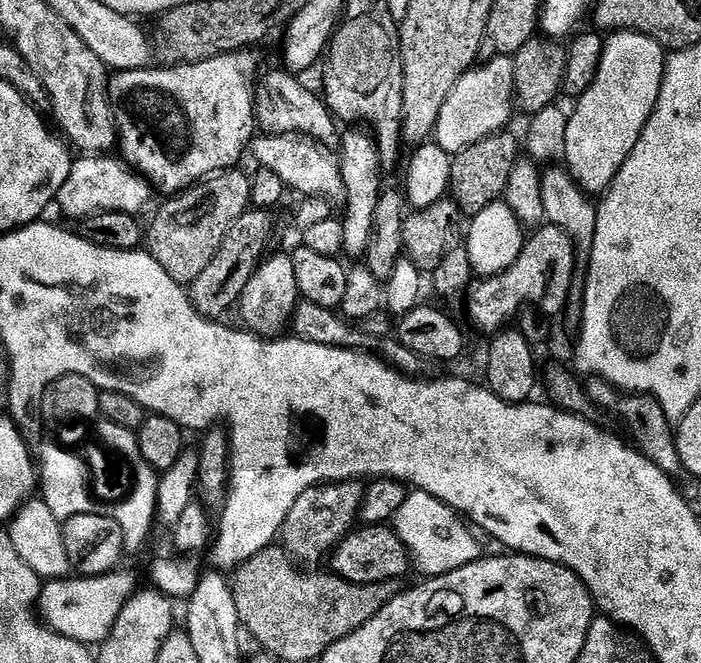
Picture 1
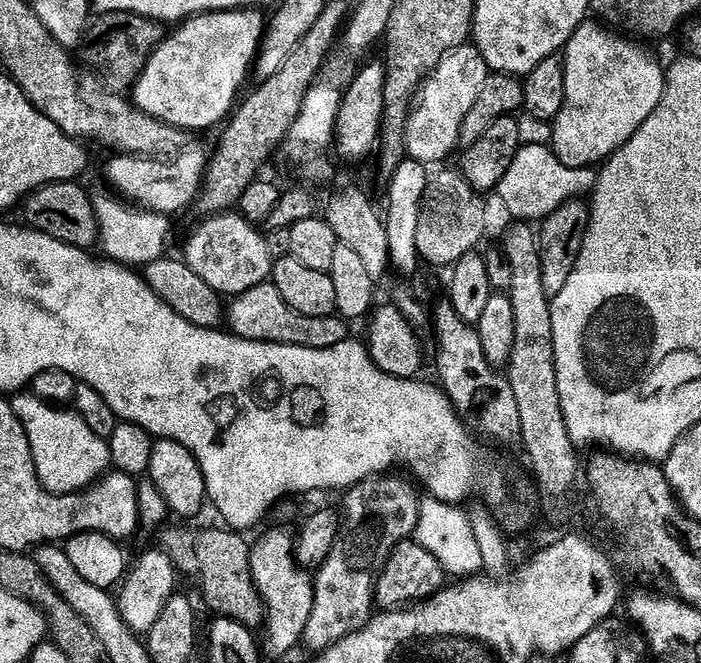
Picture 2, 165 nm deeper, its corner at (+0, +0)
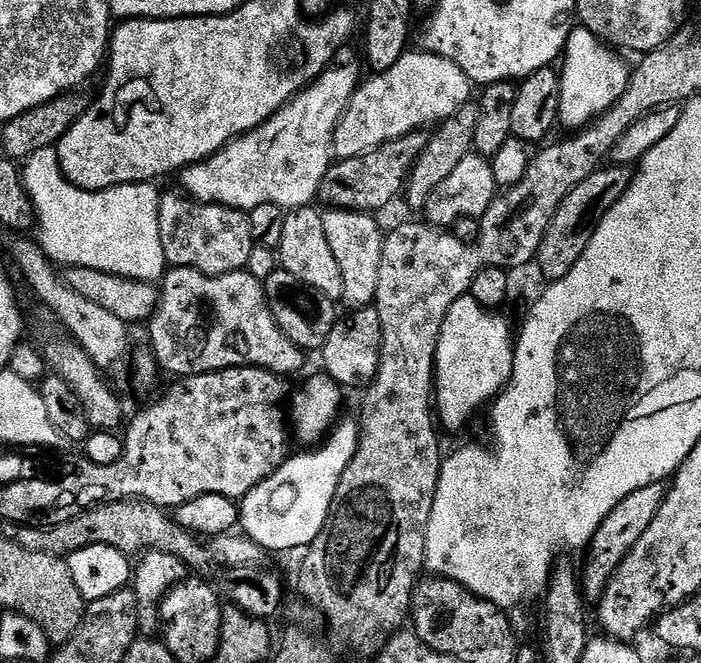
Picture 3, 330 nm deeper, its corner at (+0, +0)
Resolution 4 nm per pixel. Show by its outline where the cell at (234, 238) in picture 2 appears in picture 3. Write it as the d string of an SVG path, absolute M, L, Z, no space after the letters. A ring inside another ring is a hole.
M165 191L160 197L158 226L165 261L172 268L193 268L207 276L225 276L247 269L254 247L247 215L225 205L204 204L177 192Z

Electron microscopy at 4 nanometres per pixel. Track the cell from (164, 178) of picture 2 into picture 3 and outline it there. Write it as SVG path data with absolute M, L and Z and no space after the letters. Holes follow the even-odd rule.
M356 65L333 66L296 95L262 126L240 137L210 159L189 165L179 178L183 191L204 204L220 204L249 212L262 205L278 205L285 210L309 207L319 195L321 183L335 161L337 127L362 82Z

